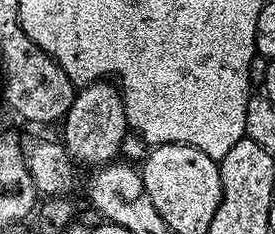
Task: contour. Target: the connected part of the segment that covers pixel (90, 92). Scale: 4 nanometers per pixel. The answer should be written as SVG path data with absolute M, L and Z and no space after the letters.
M111 81L80 86L69 113L61 120L62 127L61 142L76 164L84 163L87 169L94 169L112 162L123 147L123 138L129 135L122 90Z

